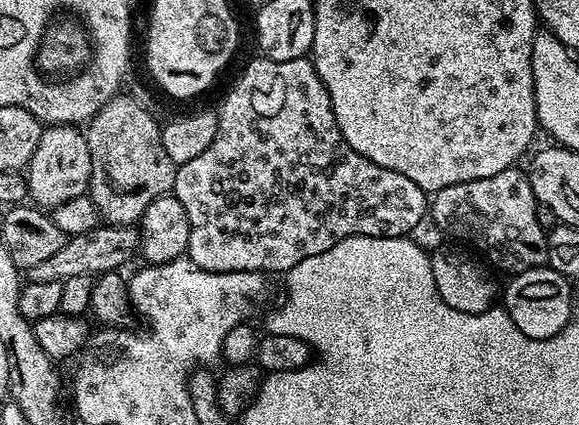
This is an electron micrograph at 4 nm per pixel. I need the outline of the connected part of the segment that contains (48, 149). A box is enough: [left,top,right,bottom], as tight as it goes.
[25,124,91,210]

